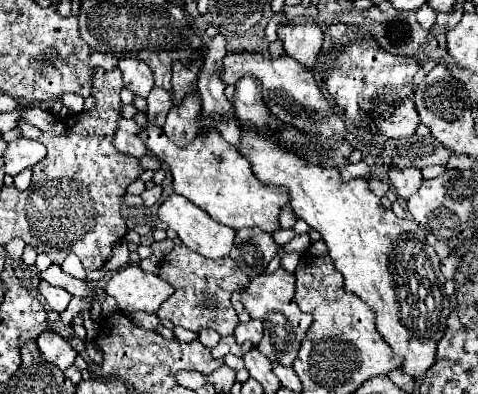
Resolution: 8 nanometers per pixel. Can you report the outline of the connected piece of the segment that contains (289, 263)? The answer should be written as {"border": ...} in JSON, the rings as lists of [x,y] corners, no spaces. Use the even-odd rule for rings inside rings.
{"border":[[[280,248],[280,250],[278,250],[278,256],[282,258],[282,268],[288,270],[288,272],[294,272],[294,268],[296,268],[296,264],[298,264],[298,260],[300,260],[300,254],[296,254],[296,252],[284,252],[284,250]]]}

